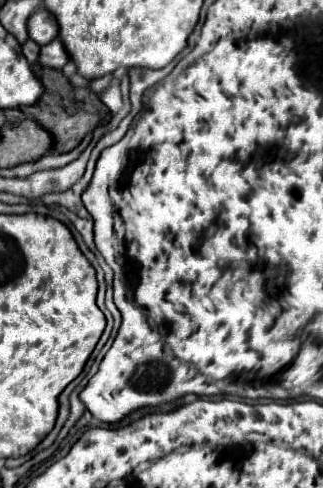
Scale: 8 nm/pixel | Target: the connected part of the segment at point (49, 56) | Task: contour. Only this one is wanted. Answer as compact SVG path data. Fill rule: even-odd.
M55 39L55 41L51 41L51 45L41 47L41 57L39 57L41 65L61 69L67 61L69 61L69 53L67 53L65 45L61 43L61 39Z

